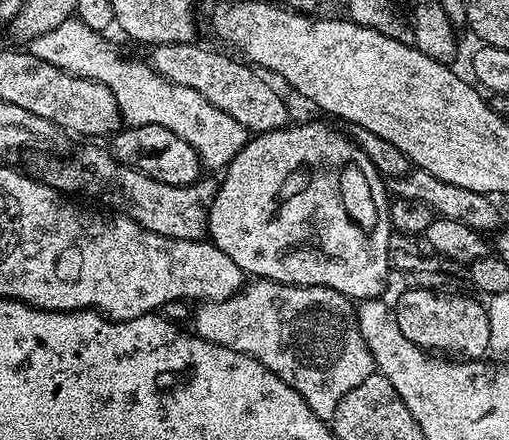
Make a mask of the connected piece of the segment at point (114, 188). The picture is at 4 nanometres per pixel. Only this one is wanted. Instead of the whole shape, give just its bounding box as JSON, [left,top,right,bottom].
[51,146,219,242]

